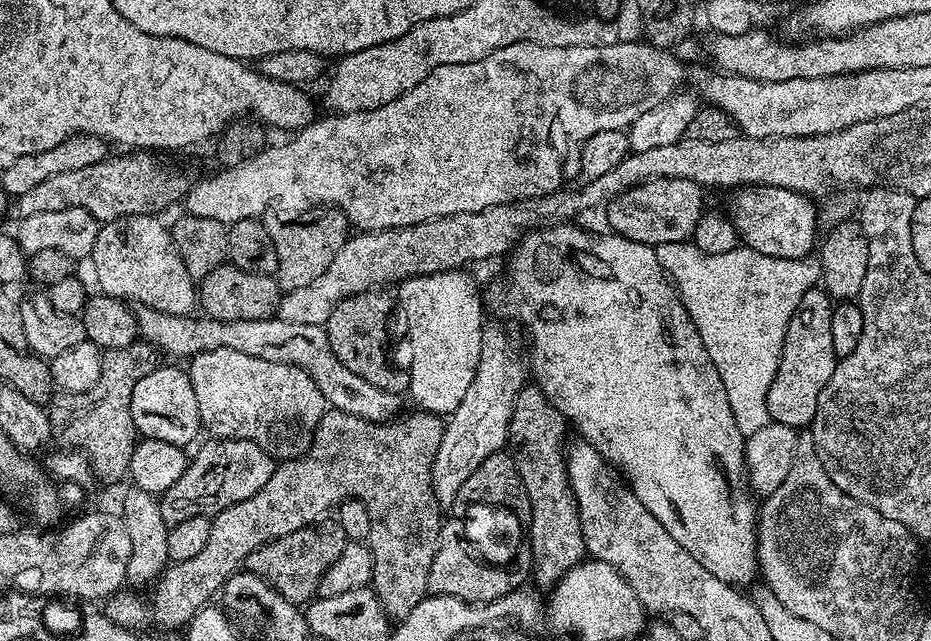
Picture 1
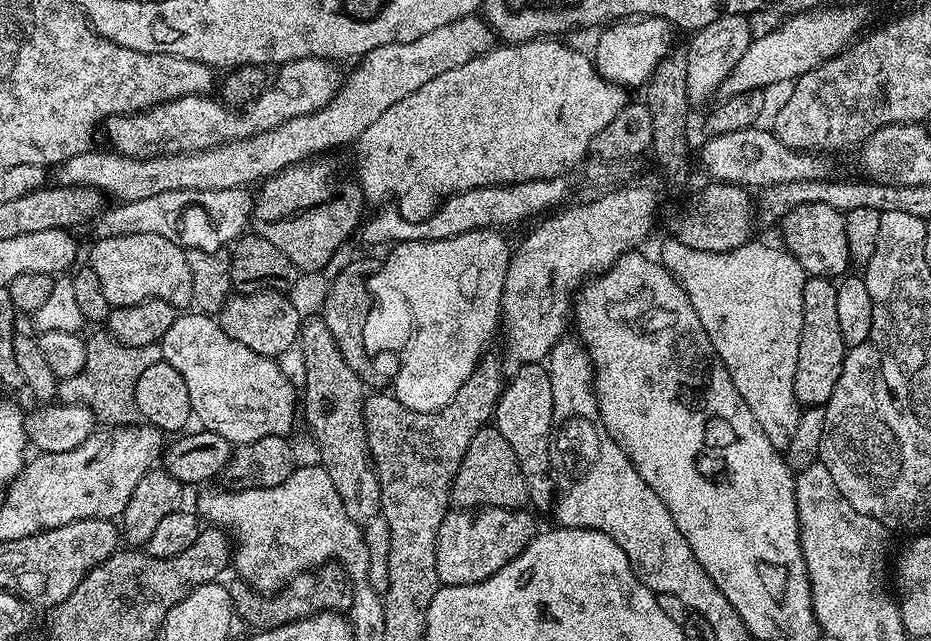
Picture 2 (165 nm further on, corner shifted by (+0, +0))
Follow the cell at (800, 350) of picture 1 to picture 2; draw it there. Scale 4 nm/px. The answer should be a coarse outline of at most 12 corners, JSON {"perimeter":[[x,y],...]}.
{"perimeter":[[808,276],[794,394],[827,404],[846,349],[836,284]]}

